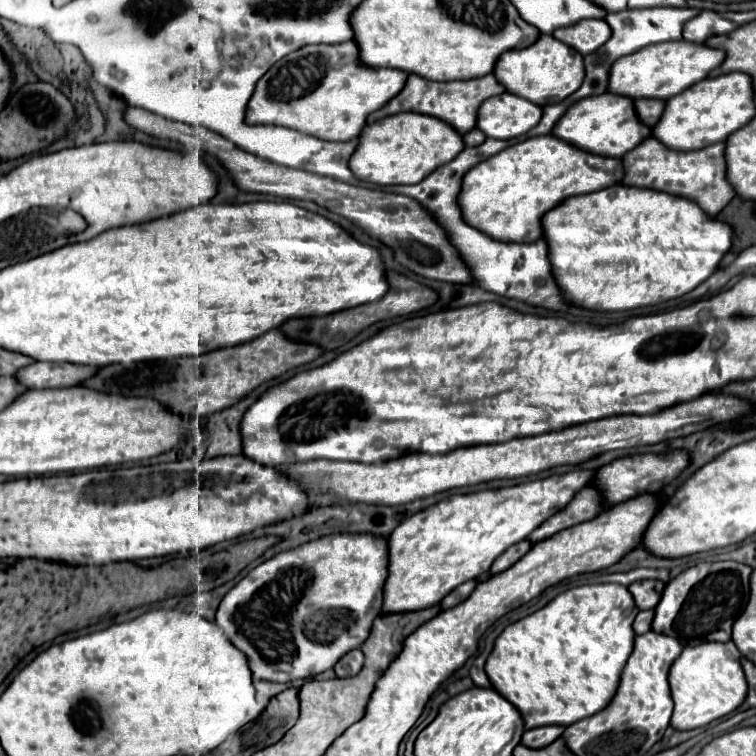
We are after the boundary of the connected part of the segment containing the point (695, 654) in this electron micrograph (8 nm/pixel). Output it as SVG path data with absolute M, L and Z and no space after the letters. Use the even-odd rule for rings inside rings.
M728 641L726 645L706 643L684 649L670 667L668 685L674 699L670 727L678 731L696 729L722 719L736 711L746 699L746 679L740 667L740 653L732 641Z

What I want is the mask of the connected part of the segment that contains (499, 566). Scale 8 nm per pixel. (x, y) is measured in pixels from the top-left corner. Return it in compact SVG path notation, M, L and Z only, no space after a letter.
M520 541L518 545L512 545L510 549L506 549L506 553L502 553L502 555L494 561L494 565L490 567L490 573L492 573L492 575L502 573L502 571L508 569L510 565L514 565L522 555L526 555L526 551L528 551L530 547L532 547L532 545L530 545L528 541Z

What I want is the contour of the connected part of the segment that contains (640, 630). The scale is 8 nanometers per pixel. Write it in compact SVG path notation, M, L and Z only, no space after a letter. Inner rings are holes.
M640 611L640 613L636 615L636 621L634 621L634 633L636 633L636 635L644 635L646 631L650 631L652 617L654 617L652 611Z

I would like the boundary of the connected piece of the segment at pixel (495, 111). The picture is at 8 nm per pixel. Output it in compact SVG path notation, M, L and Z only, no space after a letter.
M502 93L498 97L490 97L490 101L484 101L480 105L476 127L482 129L486 137L514 139L536 127L540 117L540 105L512 93Z

